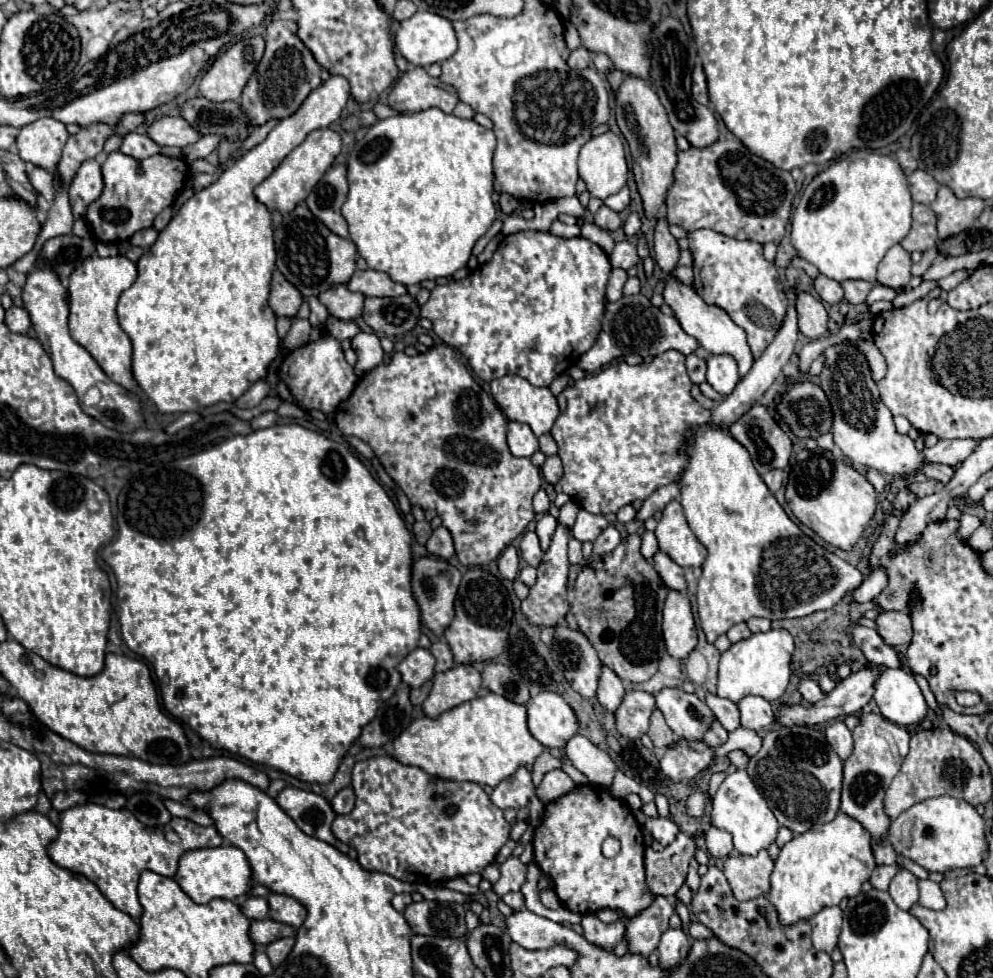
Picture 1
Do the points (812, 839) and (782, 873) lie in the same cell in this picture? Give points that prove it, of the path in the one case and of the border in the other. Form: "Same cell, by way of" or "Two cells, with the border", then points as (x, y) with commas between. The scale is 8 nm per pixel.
Same cell, by way of (805, 862), (787, 869)

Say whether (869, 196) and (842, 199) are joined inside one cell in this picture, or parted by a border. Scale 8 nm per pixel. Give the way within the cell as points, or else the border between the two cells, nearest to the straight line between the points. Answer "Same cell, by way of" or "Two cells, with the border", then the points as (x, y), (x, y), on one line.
Same cell, by way of (856, 198)

